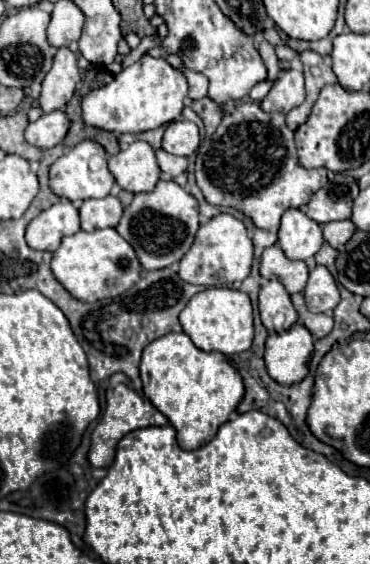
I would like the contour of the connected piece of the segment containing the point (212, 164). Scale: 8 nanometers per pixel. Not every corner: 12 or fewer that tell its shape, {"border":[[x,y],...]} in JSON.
{"border":[[239,104],[195,158],[205,200],[261,230],[327,184],[281,112]]}

